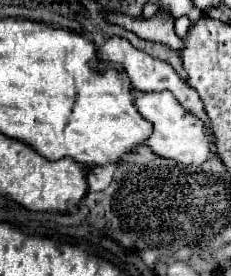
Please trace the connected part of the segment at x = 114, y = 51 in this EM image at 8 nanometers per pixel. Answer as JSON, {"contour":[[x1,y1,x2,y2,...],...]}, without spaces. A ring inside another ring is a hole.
{"contour":[[112,36,112,38,106,38,102,46,98,46,96,50,98,54,98,60,102,62,112,62,112,64,120,64,124,70,126,70,126,76,130,78,130,84,132,84,132,90,142,90,142,92,160,92,160,90,170,90,174,94,174,98,186,108,186,110,192,110,192,114,196,114,196,118,202,118,204,122,204,128,210,132,210,124,208,124,208,114,204,110,204,104,198,96,198,92,194,88,190,88,176,72,170,64,162,62,162,60,156,60,148,54,144,54,142,50,136,50,128,40,120,38,120,36]]}

